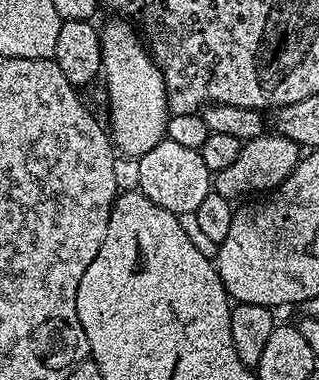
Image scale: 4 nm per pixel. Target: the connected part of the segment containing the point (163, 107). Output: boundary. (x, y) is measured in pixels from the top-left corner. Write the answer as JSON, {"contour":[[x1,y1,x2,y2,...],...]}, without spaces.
{"contour":[[109,19,105,26,101,25,101,68,103,70,103,81,105,79,105,89,109,92,109,121,107,129,111,134,112,144,118,154,126,153,130,159,136,159,151,151,159,142,166,140,169,128,169,100,167,91,163,83,163,75,159,67,149,56,146,46,139,38,134,26,125,19]]}

